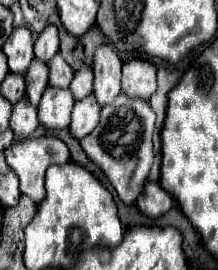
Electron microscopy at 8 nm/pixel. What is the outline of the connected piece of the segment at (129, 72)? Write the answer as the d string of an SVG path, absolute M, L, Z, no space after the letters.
M137 57L125 61L123 75L121 75L121 87L125 95L147 101L157 89L155 67L149 61L137 59Z

